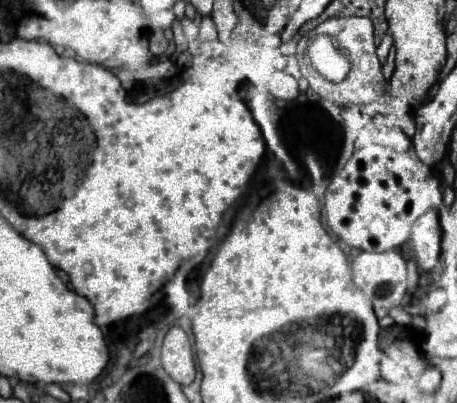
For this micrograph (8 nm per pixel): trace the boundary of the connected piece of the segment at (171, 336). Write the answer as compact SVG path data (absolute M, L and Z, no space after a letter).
M172 326L164 338L162 368L180 386L188 386L194 382L196 376L194 352L186 332L180 326Z

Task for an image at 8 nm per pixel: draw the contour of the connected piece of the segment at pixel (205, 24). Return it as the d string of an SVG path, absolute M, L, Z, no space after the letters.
M202 16L202 20L200 20L200 38L202 40L216 40L216 24L210 16Z

